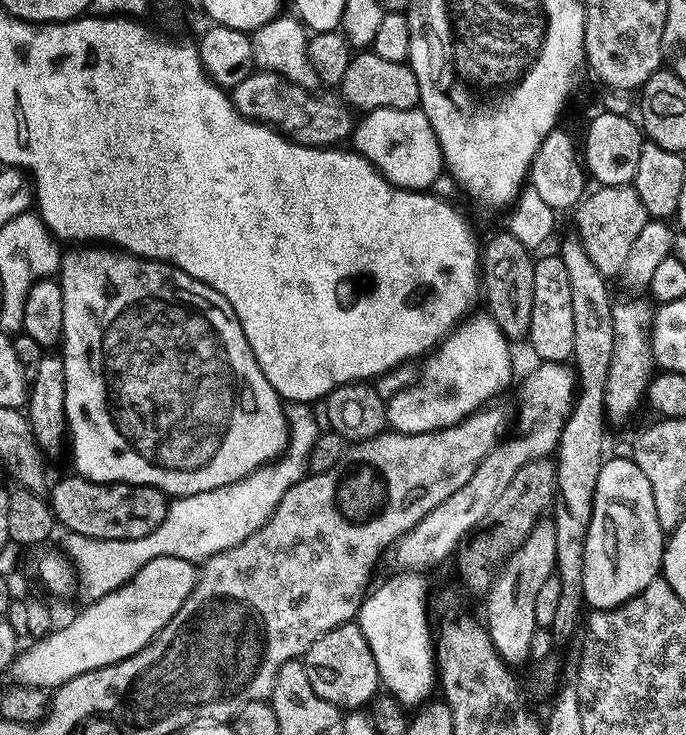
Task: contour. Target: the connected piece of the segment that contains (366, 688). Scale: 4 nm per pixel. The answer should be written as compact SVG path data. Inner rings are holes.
M359 623L343 624L318 638L302 657L308 687L317 701L337 704L343 710L360 710L371 705L382 685L374 654L362 634Z

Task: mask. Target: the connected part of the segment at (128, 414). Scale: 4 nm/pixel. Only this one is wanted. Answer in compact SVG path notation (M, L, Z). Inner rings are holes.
M76 246L73 249L73 252L67 253L65 251L63 253L58 271L58 283L62 290L62 330L64 331L62 355L64 365L66 366L66 398L64 401L66 402L70 452L72 448L72 464L76 467L73 469L79 475L99 484L145 484L146 486L154 486L159 492L163 492L169 498L175 498L218 490L218 486L230 486L230 482L244 480L251 472L256 472L259 468L263 468L265 464L271 464L273 460L280 459L284 454L284 449L288 447L288 420L284 417L285 405L282 403L280 395L270 386L270 382L266 382L266 374L262 374L262 370L250 350L250 342L246 342L246 334L242 330L242 322L238 322L238 314L234 314L230 302L226 302L226 298L222 298L222 294L218 294L218 290L214 290L210 286L190 278L190 274L178 270L173 264L163 264L161 260L145 260L143 256L134 256L130 252L113 250L108 246Z

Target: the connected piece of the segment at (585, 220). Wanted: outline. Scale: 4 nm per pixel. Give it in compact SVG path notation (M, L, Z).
M601 185L597 187L596 192L592 191L577 205L574 215L576 215L576 233L579 235L585 250L605 278L619 277L623 266L628 257L628 253L638 237L638 233L644 229L647 222L650 221L648 211L642 204L642 200L633 185L624 185L622 187L606 187Z

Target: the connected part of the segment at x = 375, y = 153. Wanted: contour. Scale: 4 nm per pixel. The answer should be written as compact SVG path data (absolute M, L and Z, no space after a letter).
M419 107L406 110L379 108L365 112L359 117L350 140L356 143L353 144L355 151L366 157L389 182L399 188L428 190L445 171L444 155L434 134L434 126L430 126L428 112Z

